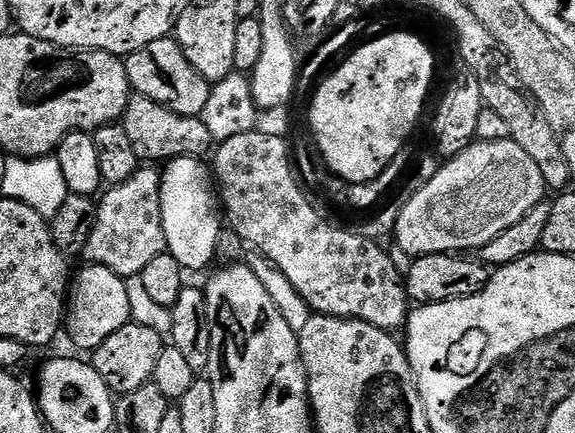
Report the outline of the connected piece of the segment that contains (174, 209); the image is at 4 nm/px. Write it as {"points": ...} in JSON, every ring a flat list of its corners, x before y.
{"points":[[195,155,169,159,160,176,162,229,166,233,166,251,188,273,207,272,213,266,211,263,216,259,218,233,222,226,222,204,218,188,209,164,207,167,204,162,203,158]]}

